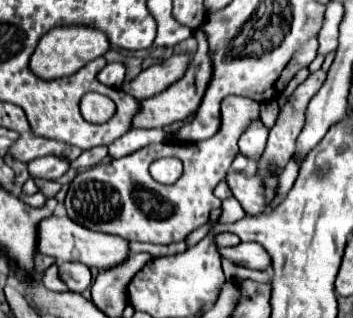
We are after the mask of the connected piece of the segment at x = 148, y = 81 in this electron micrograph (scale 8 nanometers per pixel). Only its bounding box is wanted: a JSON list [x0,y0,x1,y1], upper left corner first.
[120,54,190,100]

